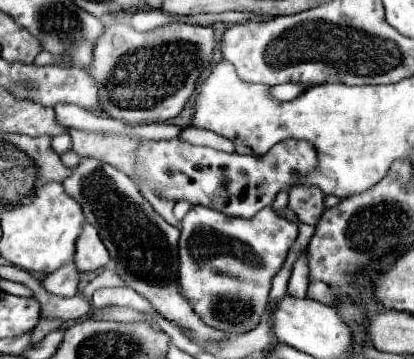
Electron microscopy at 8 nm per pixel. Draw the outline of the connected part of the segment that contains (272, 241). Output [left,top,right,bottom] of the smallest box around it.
[179,206,297,332]

